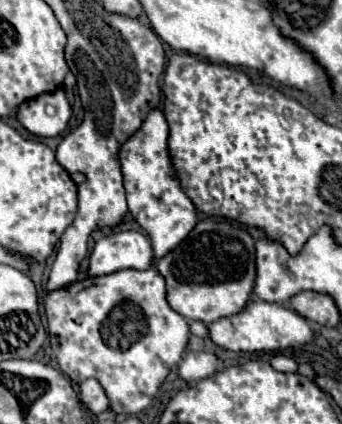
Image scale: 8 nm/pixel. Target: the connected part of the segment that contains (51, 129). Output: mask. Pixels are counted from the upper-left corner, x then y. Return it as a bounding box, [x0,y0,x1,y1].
[16,89,72,137]

